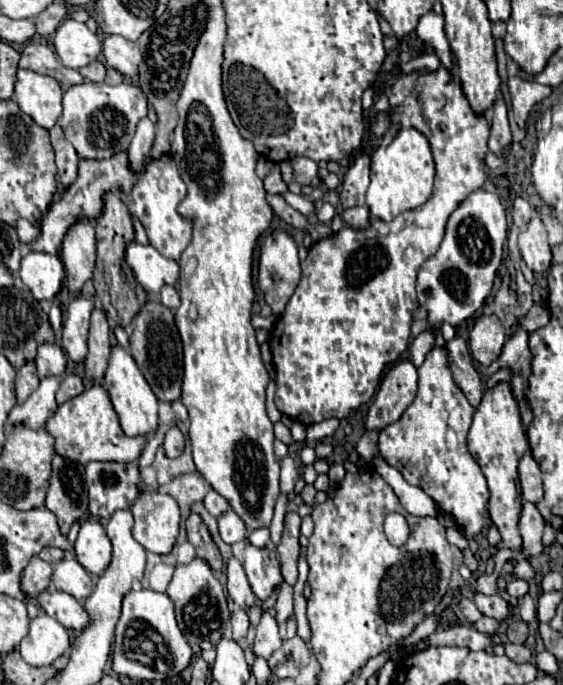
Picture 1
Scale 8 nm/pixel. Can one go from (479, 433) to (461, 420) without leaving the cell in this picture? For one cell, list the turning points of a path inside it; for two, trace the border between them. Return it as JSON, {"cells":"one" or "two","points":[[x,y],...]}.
{"cells":"two","points":[[475,410],[472,426],[467,436],[467,448],[470,455],[480,466],[481,472],[487,481],[489,499],[486,513]]}

